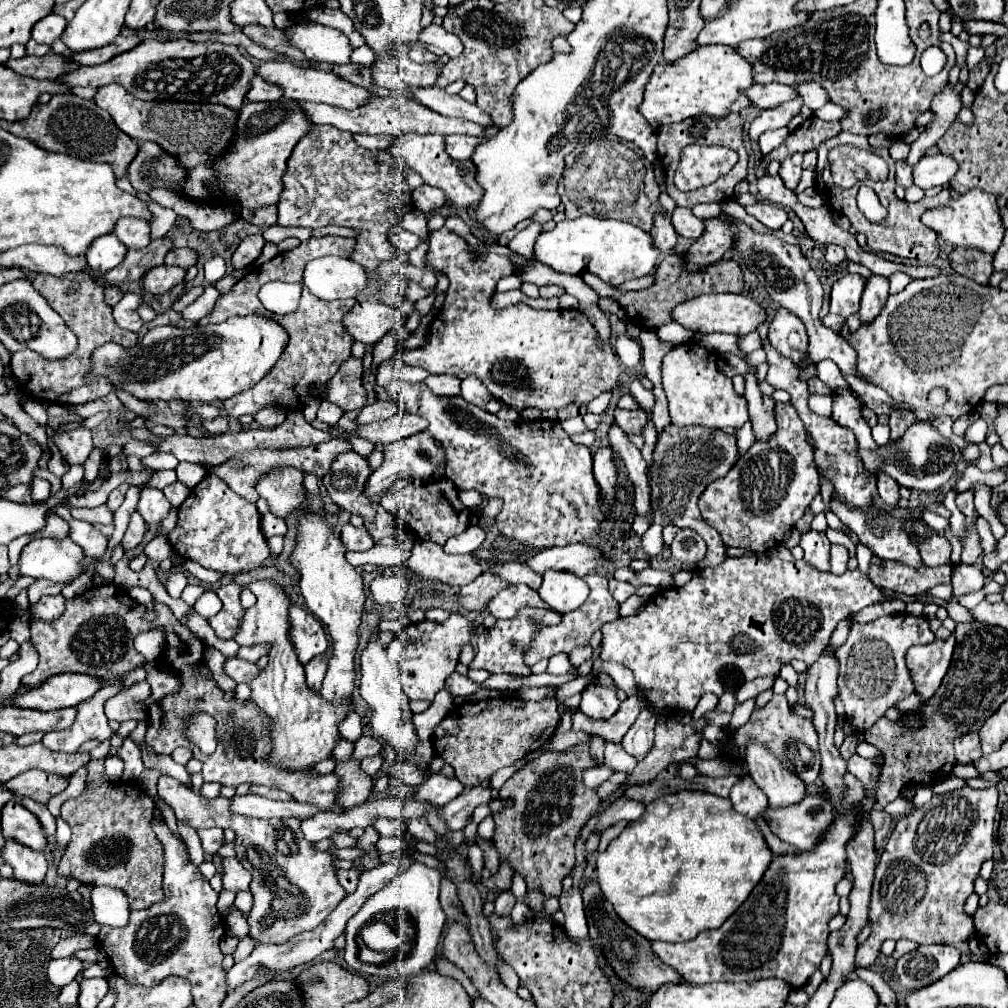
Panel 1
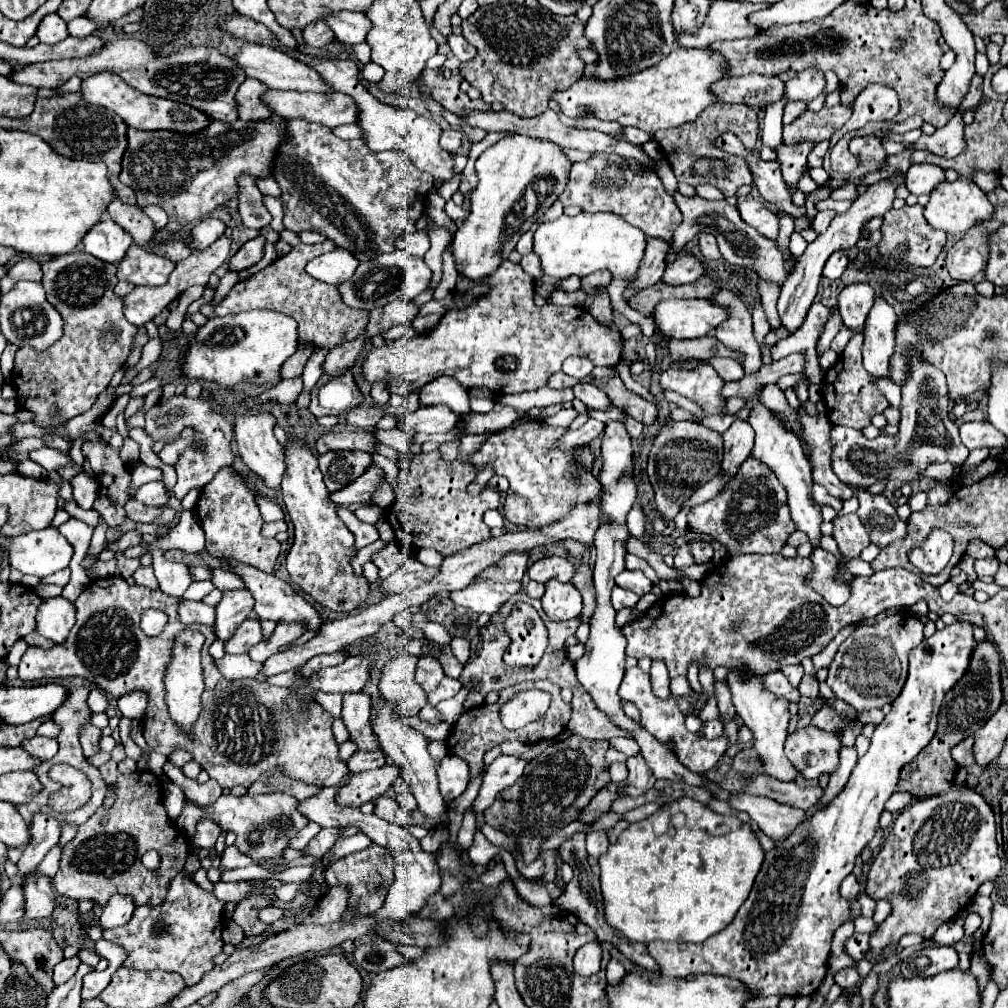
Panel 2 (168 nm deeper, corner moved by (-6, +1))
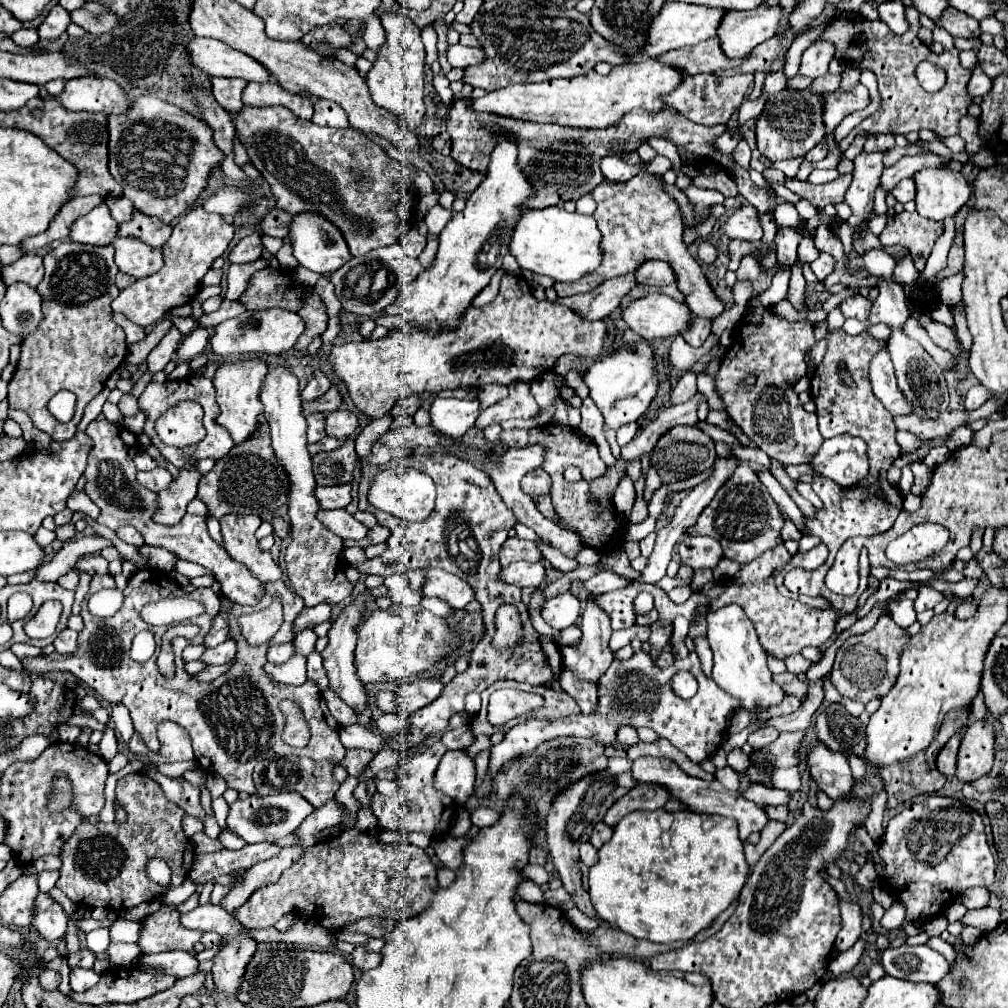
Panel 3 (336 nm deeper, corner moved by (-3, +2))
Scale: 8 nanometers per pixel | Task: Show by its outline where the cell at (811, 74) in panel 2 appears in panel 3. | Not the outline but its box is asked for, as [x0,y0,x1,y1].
[799,42,833,80]

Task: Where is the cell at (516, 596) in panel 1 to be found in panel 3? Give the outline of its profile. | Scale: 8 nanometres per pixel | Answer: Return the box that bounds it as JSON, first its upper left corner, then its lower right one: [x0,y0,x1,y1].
[423,568,475,608]

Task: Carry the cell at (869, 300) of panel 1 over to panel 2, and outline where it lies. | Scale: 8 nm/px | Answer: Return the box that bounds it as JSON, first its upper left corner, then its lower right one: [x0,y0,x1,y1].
[864,297,896,377]

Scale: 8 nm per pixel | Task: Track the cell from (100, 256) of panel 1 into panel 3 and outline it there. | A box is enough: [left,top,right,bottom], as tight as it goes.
[71,204,119,246]

